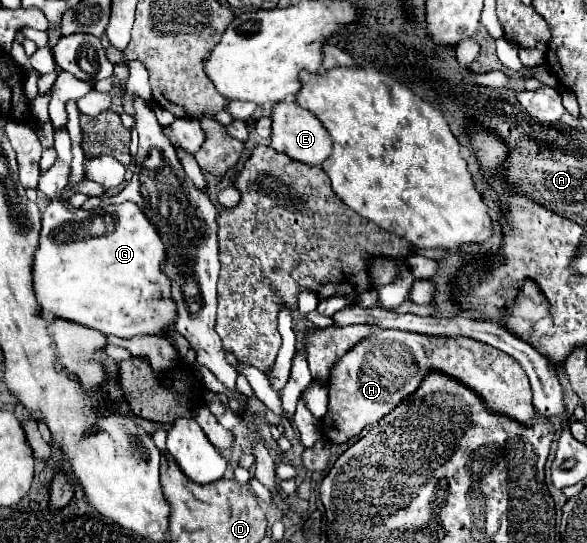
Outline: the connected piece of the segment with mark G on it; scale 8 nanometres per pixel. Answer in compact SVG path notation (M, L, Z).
M66 128L56 132L54 150L58 154L56 162L48 172L40 174L38 182L38 190L46 192L46 196L52 196L52 202L42 214L40 244L32 264L32 284L40 306L40 316L50 322L58 318L70 320L120 338L150 334L164 336L164 332L176 322L178 316L176 304L170 298L170 280L160 272L160 266L166 262L166 252L156 228L150 224L144 212L132 202L110 206L110 212L88 212L80 208L76 210L68 202L60 200L60 194L68 183L72 162L72 146Z

